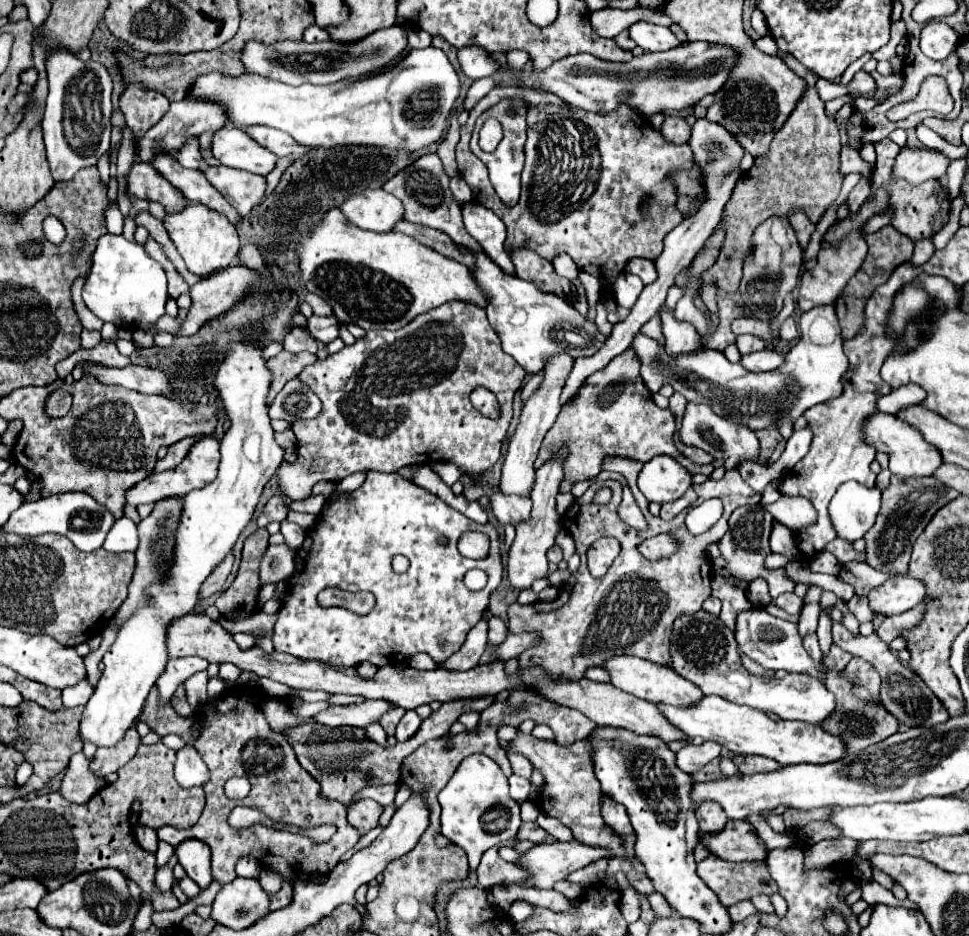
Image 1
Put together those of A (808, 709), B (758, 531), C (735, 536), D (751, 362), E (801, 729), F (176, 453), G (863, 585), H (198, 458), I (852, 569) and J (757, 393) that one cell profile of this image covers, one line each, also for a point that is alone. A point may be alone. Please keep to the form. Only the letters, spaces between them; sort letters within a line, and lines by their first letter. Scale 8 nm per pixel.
A
B C
D
E
F
G I
H
J

